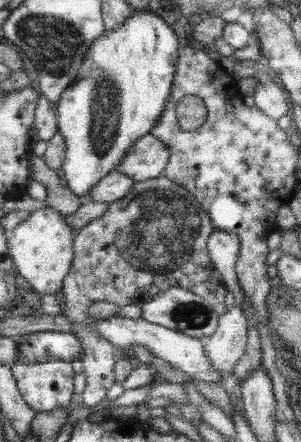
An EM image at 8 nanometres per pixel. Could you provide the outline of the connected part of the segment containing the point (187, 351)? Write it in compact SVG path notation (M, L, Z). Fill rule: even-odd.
M112 316L111 318L96 321L96 329L114 346L128 351L133 344L140 344L147 348L155 357L165 361L168 366L185 372L192 379L211 384L219 382L222 374L212 366L210 358L205 350L205 342L202 339L171 330L165 326L147 321L145 318L133 319Z

